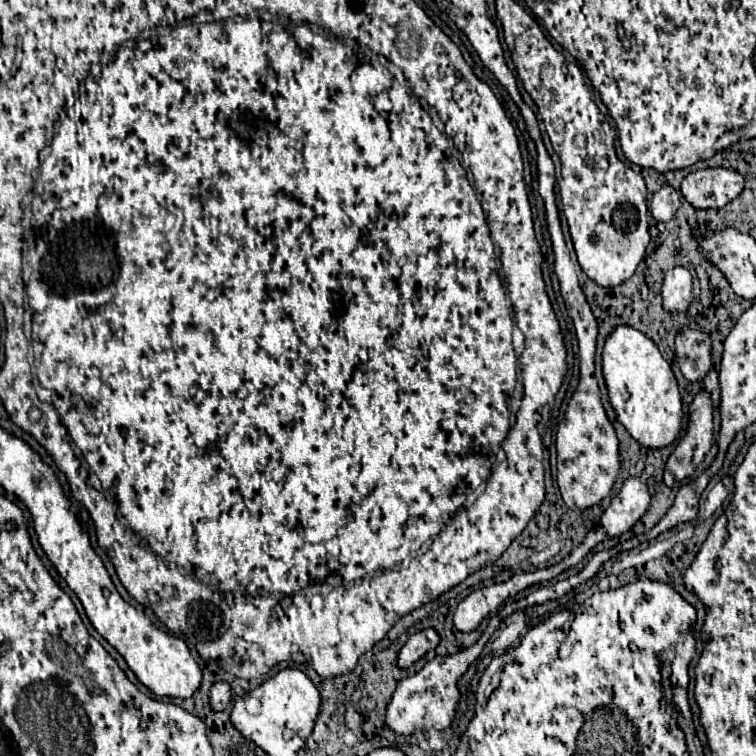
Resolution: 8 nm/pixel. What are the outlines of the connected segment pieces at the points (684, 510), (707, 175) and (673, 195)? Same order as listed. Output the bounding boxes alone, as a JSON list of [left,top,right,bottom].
[[645,470,711,540],[681,168,745,208],[651,186,679,220]]

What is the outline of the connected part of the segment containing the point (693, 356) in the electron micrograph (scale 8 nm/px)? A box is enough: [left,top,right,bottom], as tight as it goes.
[675,330,711,382]

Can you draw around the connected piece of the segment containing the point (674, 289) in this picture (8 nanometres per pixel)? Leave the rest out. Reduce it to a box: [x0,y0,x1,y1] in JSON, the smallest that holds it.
[661,266,693,312]

